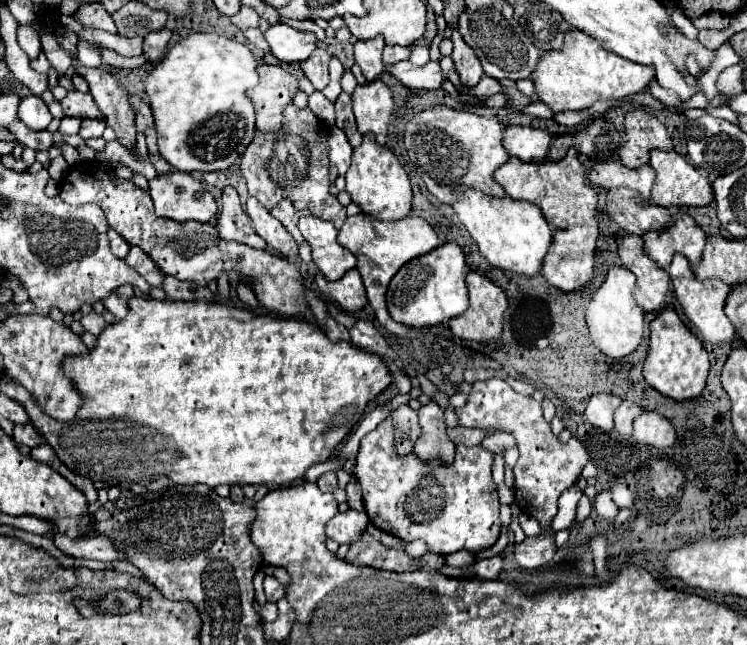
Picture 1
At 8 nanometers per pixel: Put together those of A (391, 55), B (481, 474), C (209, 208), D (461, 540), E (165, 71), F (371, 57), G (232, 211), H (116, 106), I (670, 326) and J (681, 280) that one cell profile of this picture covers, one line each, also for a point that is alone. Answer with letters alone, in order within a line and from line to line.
A
B D
C
E
F
G
H
I
J

